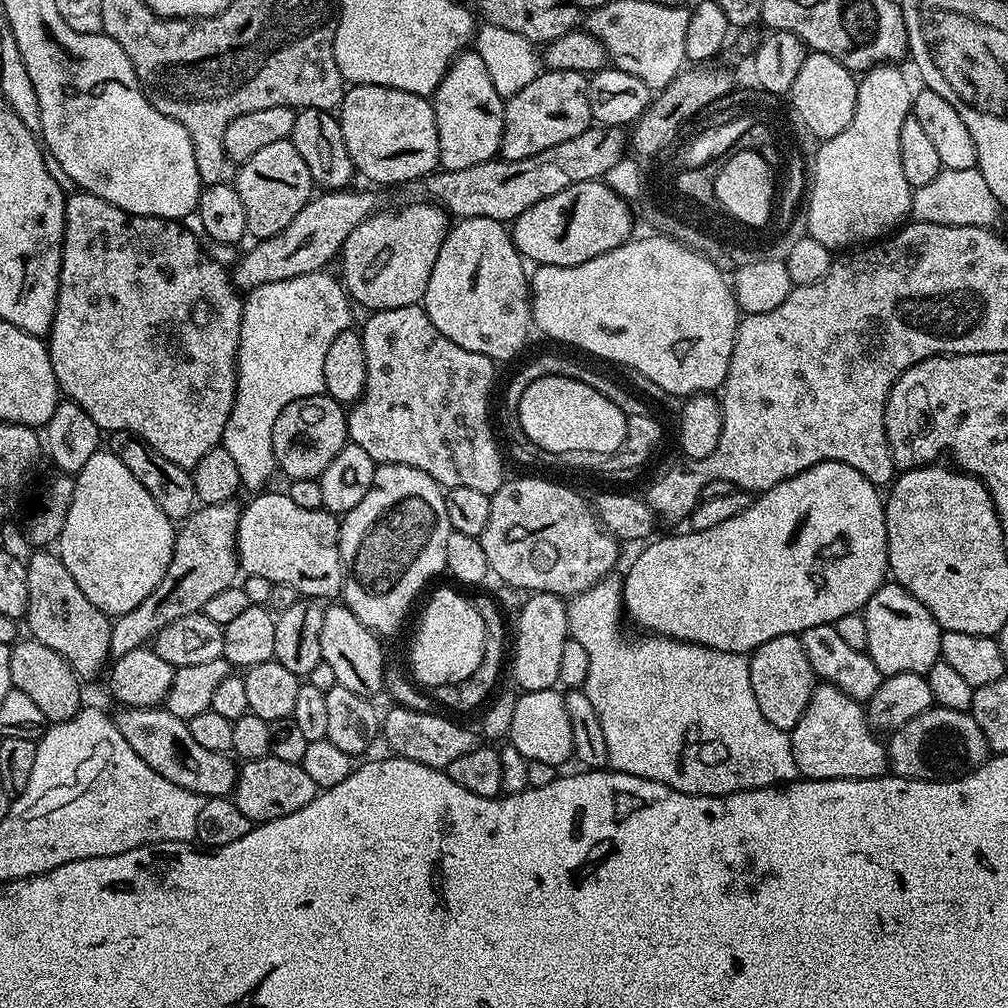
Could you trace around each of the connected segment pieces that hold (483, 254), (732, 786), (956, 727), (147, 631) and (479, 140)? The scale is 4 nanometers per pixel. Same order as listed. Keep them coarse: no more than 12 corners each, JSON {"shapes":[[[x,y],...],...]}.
{"shapes":[[[494,218],[453,223],[424,312],[462,350],[512,360],[530,276]],[[567,601],[607,767],[687,796],[797,779],[748,656]],[[939,706],[891,733],[891,775],[955,780],[990,759],[972,713]],[[236,500],[179,525],[154,594],[112,620],[110,656],[143,648],[237,583]],[[475,50],[431,97],[439,167],[497,159],[505,97]]]}

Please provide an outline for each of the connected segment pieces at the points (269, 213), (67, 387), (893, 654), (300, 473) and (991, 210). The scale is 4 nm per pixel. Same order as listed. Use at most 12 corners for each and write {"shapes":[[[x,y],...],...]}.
{"shapes":[[[291,139],[239,165],[253,241],[286,230],[314,185]],[[64,202],[46,337],[101,433],[191,470],[244,300],[181,221]],[[900,584],[862,610],[868,656],[885,677],[927,674],[938,622]],[[290,402],[274,422],[276,467],[317,479],[347,443],[345,405]],[[979,167],[943,169],[912,193],[922,224],[995,225]]]}

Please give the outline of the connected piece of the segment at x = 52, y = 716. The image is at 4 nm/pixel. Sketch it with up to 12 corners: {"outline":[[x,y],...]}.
{"outline":[[31,638],[11,645],[10,678],[49,725],[81,710],[81,677]]}

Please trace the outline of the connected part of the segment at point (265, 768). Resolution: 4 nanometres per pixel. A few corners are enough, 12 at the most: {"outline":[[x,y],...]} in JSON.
{"outline":[[277,754],[245,760],[234,799],[253,825],[310,806],[314,778]]}

